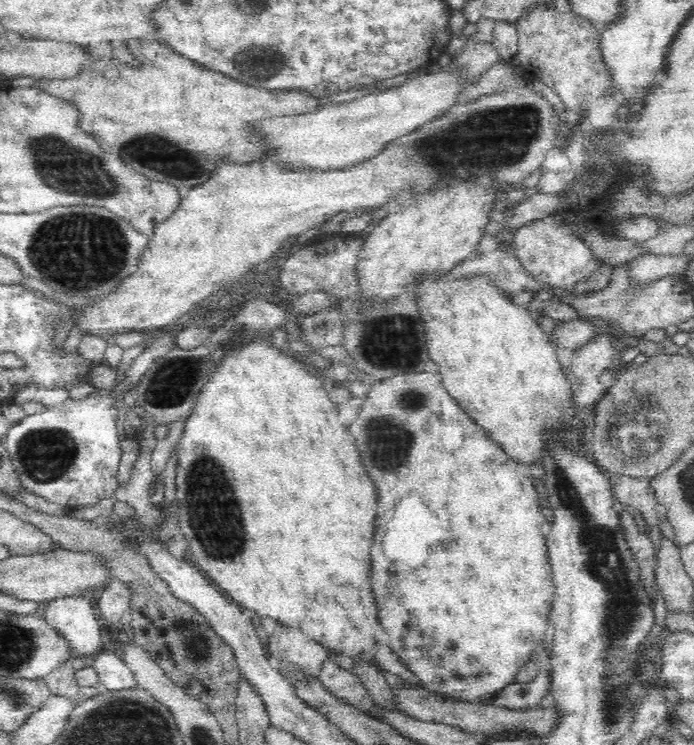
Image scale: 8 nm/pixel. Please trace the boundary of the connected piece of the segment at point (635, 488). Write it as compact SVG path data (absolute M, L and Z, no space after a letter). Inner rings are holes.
M611 473L614 498L628 508L640 511L650 528L666 520L666 509L652 490L651 478Z

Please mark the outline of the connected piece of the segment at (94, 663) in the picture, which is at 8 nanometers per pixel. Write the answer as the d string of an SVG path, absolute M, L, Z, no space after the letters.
M102 650L89 660L89 665L98 671L100 683L107 689L127 690L139 686L132 669L114 653L106 653Z

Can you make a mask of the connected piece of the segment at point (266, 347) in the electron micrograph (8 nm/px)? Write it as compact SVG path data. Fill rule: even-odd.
M258 333L246 344L228 351L217 364L213 373L205 380L195 396L192 412L184 422L184 430L177 445L178 462L176 464L177 522L180 533L188 541L188 555L192 563L206 571L232 600L261 617L272 617L292 627L305 628L312 639L324 645L334 654L342 654L358 659L362 652L373 654L373 642L382 630L377 624L377 614L371 592L369 592L369 560L371 538L375 527L377 494L361 462L355 438L348 426L340 421L337 405L328 399L324 390L324 380L318 371L306 367L304 361L287 347L277 348L268 337Z

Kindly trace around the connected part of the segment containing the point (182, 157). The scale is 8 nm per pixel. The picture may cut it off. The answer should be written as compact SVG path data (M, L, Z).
M148 35L128 39L125 42L128 53L136 63L122 63L113 59L88 59L83 62L73 77L63 79L42 79L37 88L48 95L62 98L77 111L77 128L91 136L104 152L117 154L124 164L156 182L169 181L183 191L204 182L208 174L220 162L252 162L264 154L261 140L244 138L244 122L252 118L270 118L276 114L300 114L300 110L313 111L318 104L314 98L300 91L286 91L284 94L268 94L268 90L256 89L236 82L220 72L201 68L187 58L173 52L167 44L156 42Z

